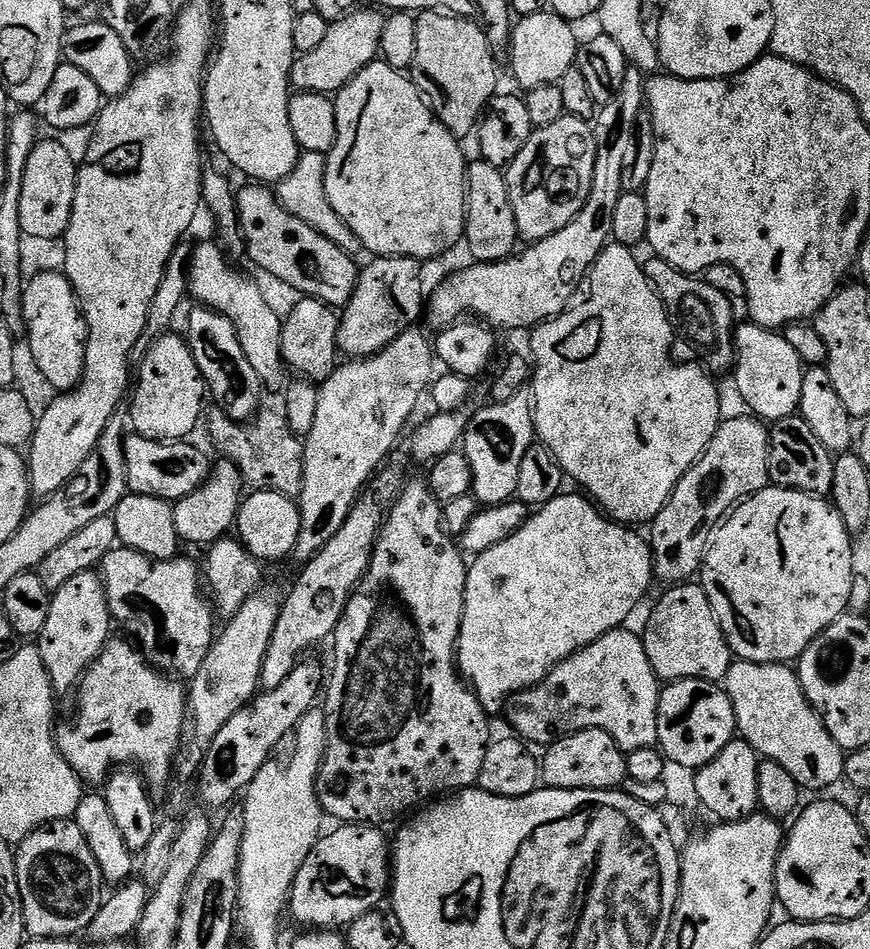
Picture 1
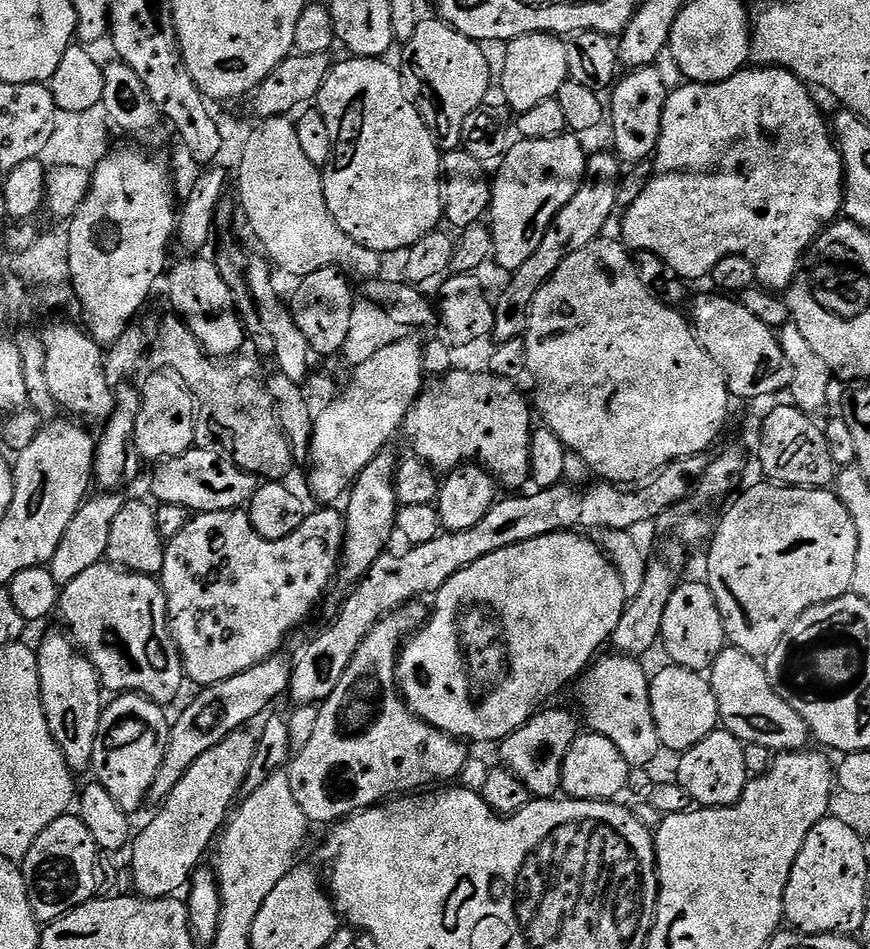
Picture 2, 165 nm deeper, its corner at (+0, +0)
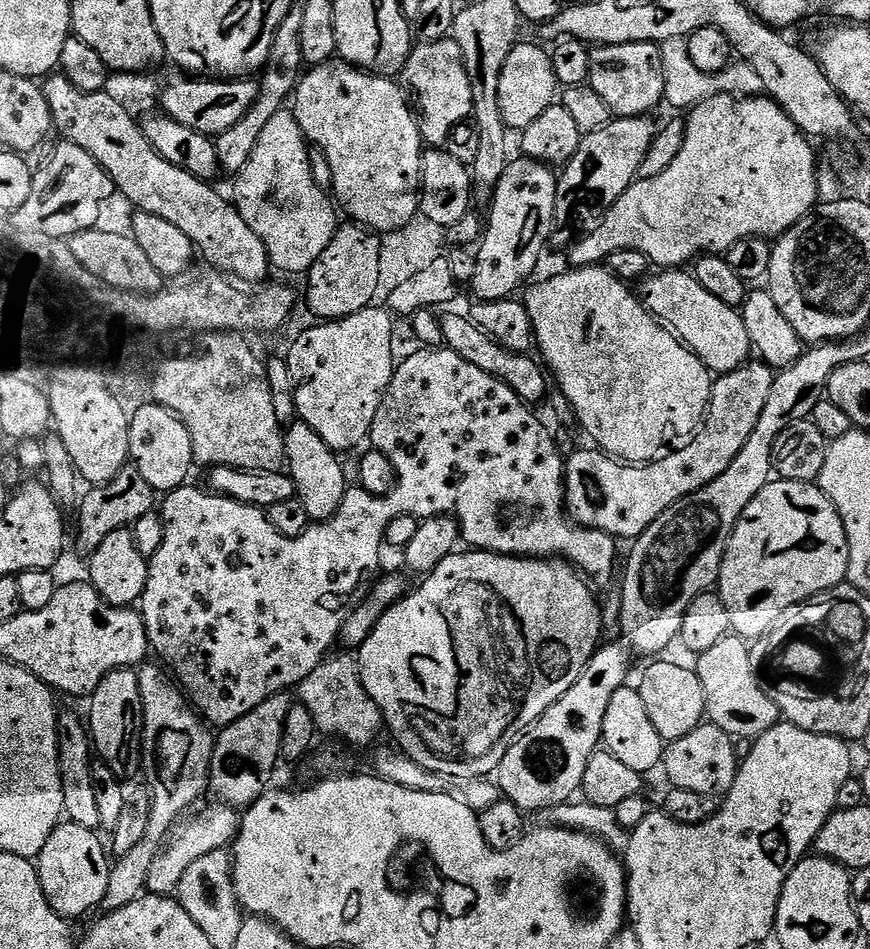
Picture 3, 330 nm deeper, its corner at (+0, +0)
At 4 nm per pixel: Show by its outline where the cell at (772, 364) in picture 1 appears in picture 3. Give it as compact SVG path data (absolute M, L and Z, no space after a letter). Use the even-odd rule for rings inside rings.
M660 270L643 281L642 303L657 320L675 332L684 345L708 367L713 374L738 370L749 363L753 355L750 334L746 334L746 322L739 311L726 302L714 298L710 290L700 285L688 270Z

